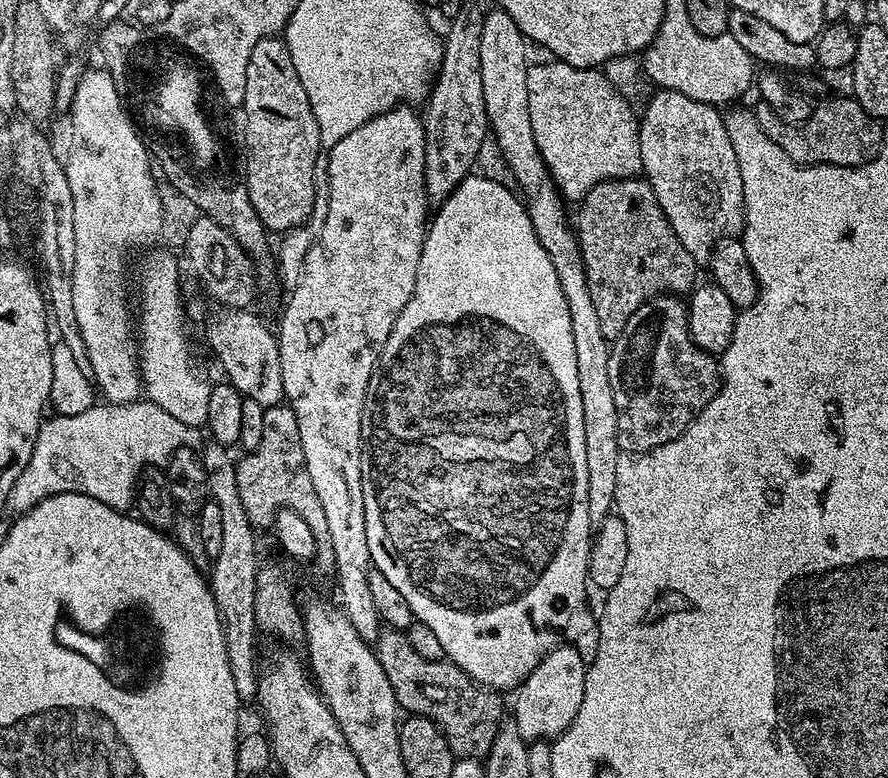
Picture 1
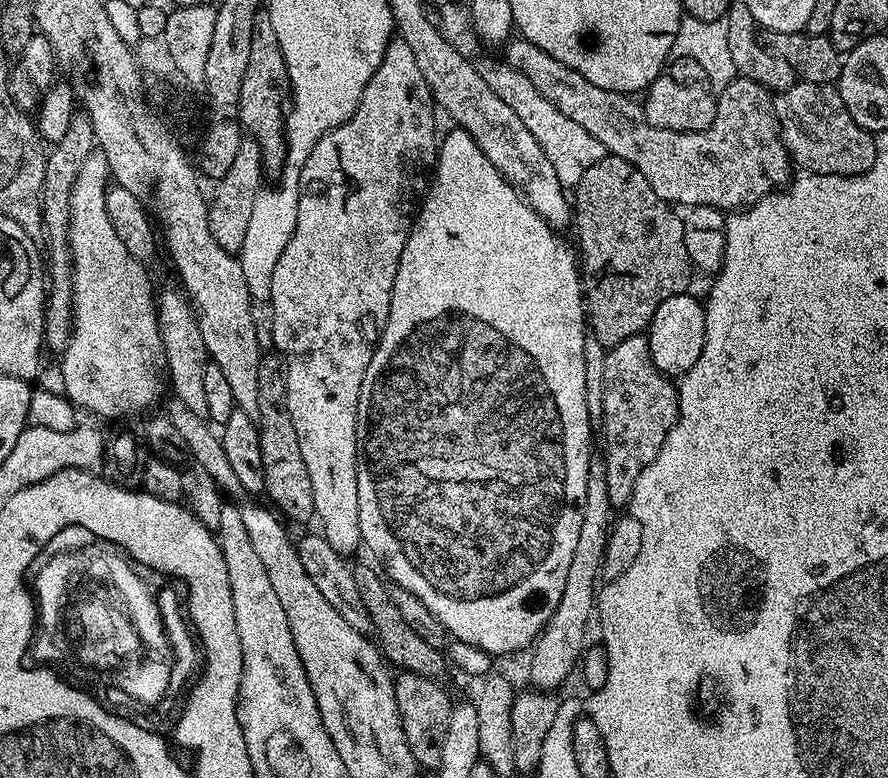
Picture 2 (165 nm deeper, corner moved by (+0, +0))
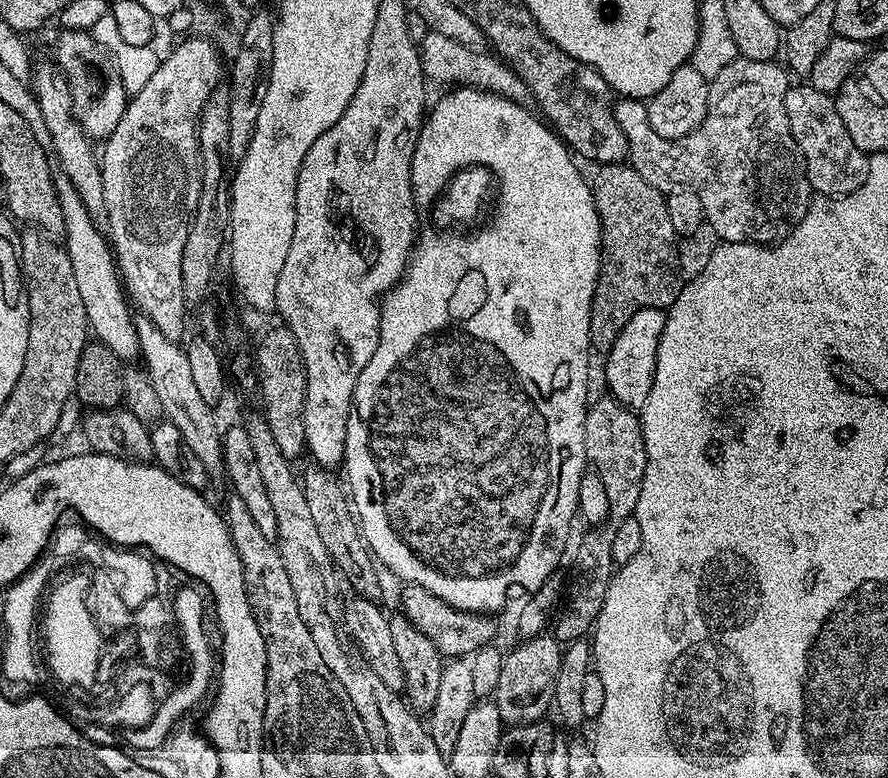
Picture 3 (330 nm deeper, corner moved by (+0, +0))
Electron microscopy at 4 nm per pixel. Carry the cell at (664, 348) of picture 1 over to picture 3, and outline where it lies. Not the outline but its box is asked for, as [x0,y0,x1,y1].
[584,399,646,516]

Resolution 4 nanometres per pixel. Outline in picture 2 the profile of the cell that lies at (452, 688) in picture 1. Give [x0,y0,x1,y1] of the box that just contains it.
[354,567,446,677]

